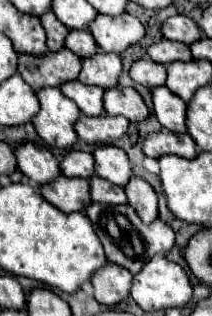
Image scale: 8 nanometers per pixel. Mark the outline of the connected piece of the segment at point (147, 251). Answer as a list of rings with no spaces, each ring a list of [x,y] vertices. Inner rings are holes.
[[[89,203],[85,207],[85,215],[91,219],[91,225],[95,227],[95,233],[105,247],[107,261],[121,265],[131,273],[139,273],[145,261],[149,261],[155,255],[167,255],[167,251],[175,245],[175,233],[167,223],[155,219],[153,223],[145,225],[131,205]]]

